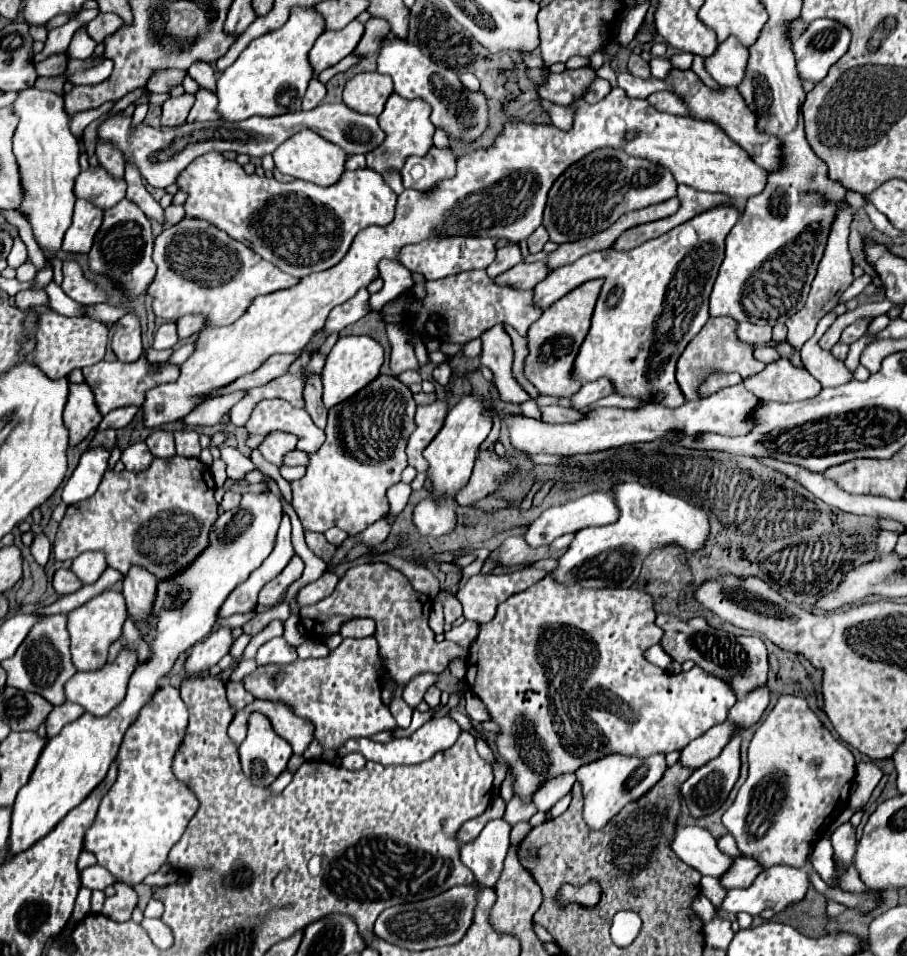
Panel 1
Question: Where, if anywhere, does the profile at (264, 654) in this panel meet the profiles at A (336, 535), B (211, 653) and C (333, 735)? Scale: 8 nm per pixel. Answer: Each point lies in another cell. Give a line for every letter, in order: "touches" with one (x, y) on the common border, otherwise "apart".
A: apart
B: apart
C: touches (278, 664)

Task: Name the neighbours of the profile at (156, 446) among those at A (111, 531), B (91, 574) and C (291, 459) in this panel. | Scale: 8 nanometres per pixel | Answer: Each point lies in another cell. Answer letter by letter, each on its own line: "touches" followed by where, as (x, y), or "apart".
A: touches (165, 459)
B: apart
C: apart

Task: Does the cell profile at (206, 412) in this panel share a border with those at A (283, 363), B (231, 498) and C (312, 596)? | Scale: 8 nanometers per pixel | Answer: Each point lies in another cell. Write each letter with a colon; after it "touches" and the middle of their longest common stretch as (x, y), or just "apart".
A: touches (231, 393)
B: apart
C: apart

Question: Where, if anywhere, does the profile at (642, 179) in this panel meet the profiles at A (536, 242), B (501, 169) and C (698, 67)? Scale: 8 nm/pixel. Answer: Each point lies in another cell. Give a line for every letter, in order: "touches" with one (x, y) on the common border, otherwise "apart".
A: touches (546, 230)
B: touches (602, 148)
C: apart

